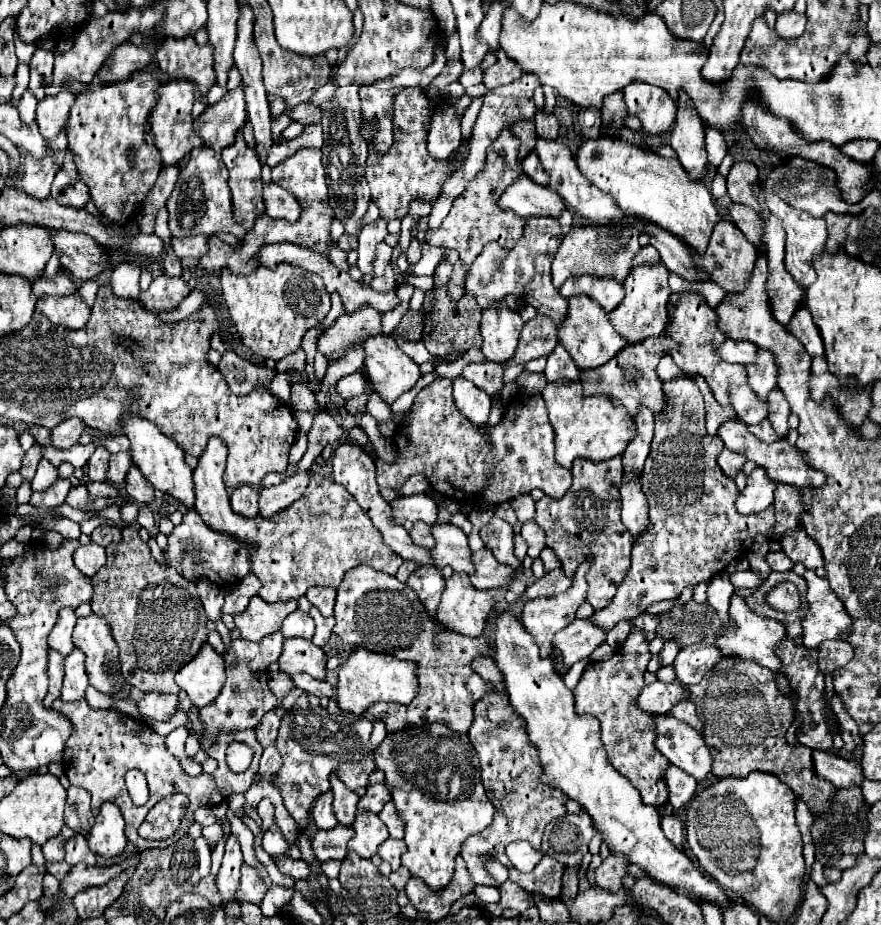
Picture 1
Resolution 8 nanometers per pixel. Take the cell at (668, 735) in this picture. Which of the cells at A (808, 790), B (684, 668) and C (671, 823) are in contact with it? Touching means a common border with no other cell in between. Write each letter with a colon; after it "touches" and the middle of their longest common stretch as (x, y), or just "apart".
A: touches (708, 750)
B: apart
C: apart

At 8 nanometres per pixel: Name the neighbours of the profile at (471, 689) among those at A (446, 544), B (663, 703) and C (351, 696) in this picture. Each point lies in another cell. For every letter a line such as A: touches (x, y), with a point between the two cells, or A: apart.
A: apart
B: apart
C: touches (399, 659)

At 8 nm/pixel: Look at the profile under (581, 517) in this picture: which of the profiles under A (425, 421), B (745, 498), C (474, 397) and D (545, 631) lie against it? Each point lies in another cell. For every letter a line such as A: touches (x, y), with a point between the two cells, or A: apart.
A: touches (565, 492)
B: apart
C: apart
D: touches (585, 574)

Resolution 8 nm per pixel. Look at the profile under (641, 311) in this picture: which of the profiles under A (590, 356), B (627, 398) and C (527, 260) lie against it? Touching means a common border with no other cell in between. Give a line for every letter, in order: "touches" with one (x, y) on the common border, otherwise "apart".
A: touches (616, 330)
B: touches (645, 338)
C: apart

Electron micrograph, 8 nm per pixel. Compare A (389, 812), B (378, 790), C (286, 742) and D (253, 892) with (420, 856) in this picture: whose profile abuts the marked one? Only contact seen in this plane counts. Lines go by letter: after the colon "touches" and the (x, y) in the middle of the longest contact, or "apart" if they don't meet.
A: touches (400, 818)
B: touches (389, 789)
C: touches (374, 758)
D: apart

